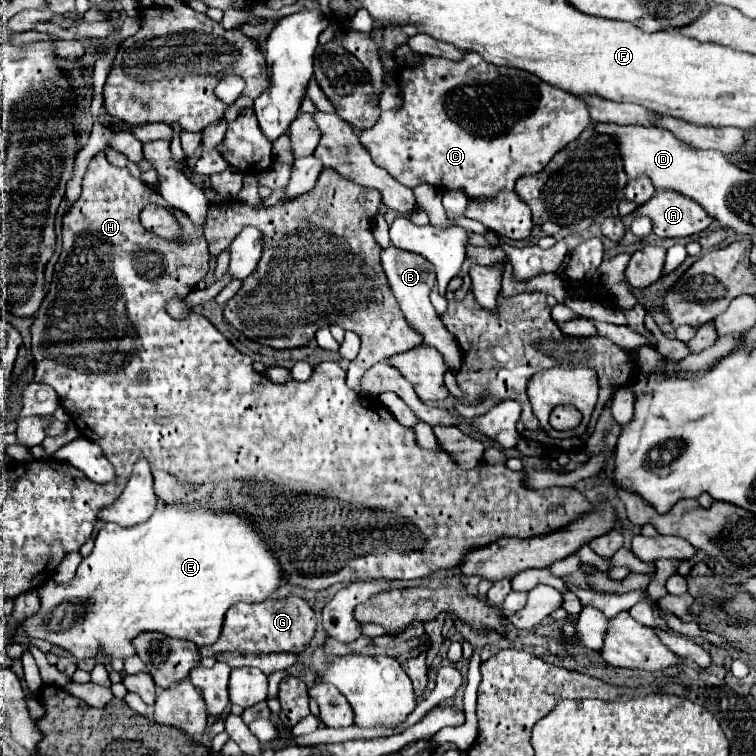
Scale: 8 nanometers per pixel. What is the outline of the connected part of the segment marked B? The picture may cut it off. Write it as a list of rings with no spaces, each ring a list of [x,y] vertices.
[[[386,247],[386,249],[382,249],[380,259],[382,259],[384,275],[386,275],[388,283],[390,283],[390,291],[394,293],[404,319],[424,337],[426,345],[436,347],[444,355],[446,365],[448,365],[450,371],[458,371],[460,369],[460,359],[462,359],[462,351],[458,347],[458,341],[444,327],[442,319],[438,317],[438,313],[434,311],[434,307],[430,303],[430,291],[436,287],[434,265],[428,259],[422,259],[422,257],[414,255],[414,253],[402,251],[398,247]]]

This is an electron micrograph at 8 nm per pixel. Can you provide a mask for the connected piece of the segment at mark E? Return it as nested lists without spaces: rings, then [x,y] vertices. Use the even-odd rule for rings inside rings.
[[[198,501],[160,503],[154,515],[142,525],[120,527],[106,523],[96,535],[94,551],[78,565],[76,577],[68,585],[48,581],[38,589],[42,599],[40,611],[24,619],[22,625],[28,635],[68,649],[76,659],[94,657],[98,649],[102,649],[104,655],[128,659],[134,655],[132,639],[142,631],[160,631],[206,647],[220,637],[224,615],[234,603],[260,603],[274,595],[284,583],[282,565],[266,533],[246,513],[222,511]]]

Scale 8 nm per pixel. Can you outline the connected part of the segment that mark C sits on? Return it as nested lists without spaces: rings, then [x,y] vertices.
[[[470,51],[464,53],[460,61],[450,61],[450,59],[426,55],[416,65],[400,71],[398,87],[400,87],[400,95],[402,95],[402,107],[394,113],[382,113],[374,127],[360,133],[360,143],[368,149],[368,153],[372,155],[372,161],[378,167],[384,167],[402,185],[406,185],[406,183],[418,183],[418,185],[426,183],[426,185],[432,185],[432,187],[440,187],[442,191],[462,191],[462,193],[468,195],[468,199],[494,199],[494,195],[498,195],[500,191],[514,191],[514,183],[516,183],[518,177],[530,175],[530,173],[540,173],[548,165],[548,161],[562,147],[566,147],[568,143],[578,139],[578,135],[592,123],[590,111],[586,111],[586,103],[582,103],[582,97],[576,97],[572,93],[556,89],[556,87],[544,83],[542,79],[538,79],[536,75],[526,73],[522,69],[488,65],[478,53],[470,53]]]

